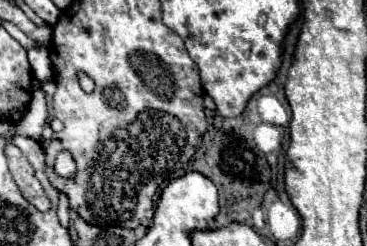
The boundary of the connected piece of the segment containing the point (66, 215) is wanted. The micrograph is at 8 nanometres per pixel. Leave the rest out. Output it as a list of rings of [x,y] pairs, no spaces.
[[[60,195],[60,203],[58,203],[58,219],[60,225],[64,225],[68,229],[70,225],[70,209],[68,209],[68,199],[64,195]]]

